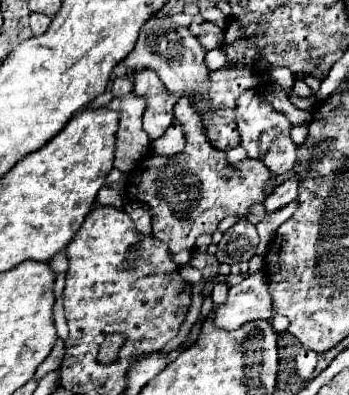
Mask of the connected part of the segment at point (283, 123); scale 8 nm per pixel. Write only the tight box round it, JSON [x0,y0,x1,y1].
[236,90,292,158]

